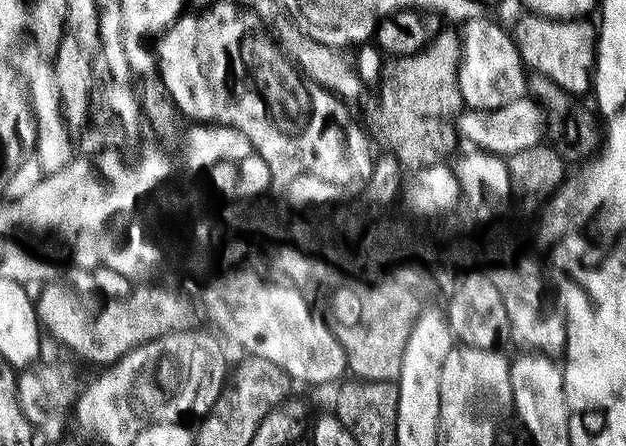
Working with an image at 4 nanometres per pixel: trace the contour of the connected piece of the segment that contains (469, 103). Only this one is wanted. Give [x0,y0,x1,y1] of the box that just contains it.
[456,18,527,110]

